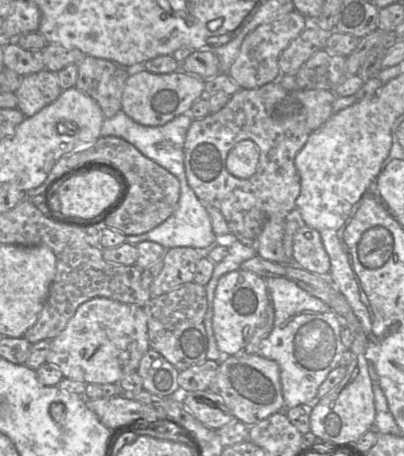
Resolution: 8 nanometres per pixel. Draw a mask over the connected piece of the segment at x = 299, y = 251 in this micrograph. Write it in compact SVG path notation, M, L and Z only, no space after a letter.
M307 225L298 228L293 238L293 262L301 268L327 276L330 272L330 258L327 254L320 233Z

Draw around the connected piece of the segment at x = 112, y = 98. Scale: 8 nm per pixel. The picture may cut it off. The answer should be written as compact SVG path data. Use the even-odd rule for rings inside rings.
M85 56L78 64L75 88L94 99L105 118L122 110L122 94L127 78L127 67L110 60Z

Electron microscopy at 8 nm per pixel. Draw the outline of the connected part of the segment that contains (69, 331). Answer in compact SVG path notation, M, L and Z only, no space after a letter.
M96 297L81 304L65 328L51 340L46 362L56 365L63 376L71 380L85 384L118 384L125 376L136 372L140 360L149 349L147 315L144 307Z

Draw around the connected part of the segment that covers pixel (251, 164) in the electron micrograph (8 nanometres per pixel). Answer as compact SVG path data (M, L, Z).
M251 140L238 142L228 153L226 168L239 179L248 179L256 173L259 163L259 149Z

